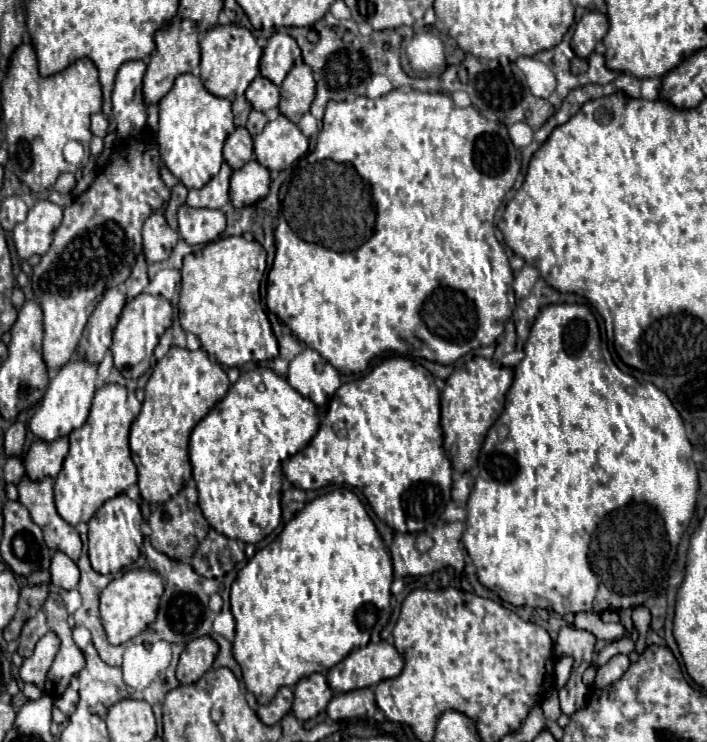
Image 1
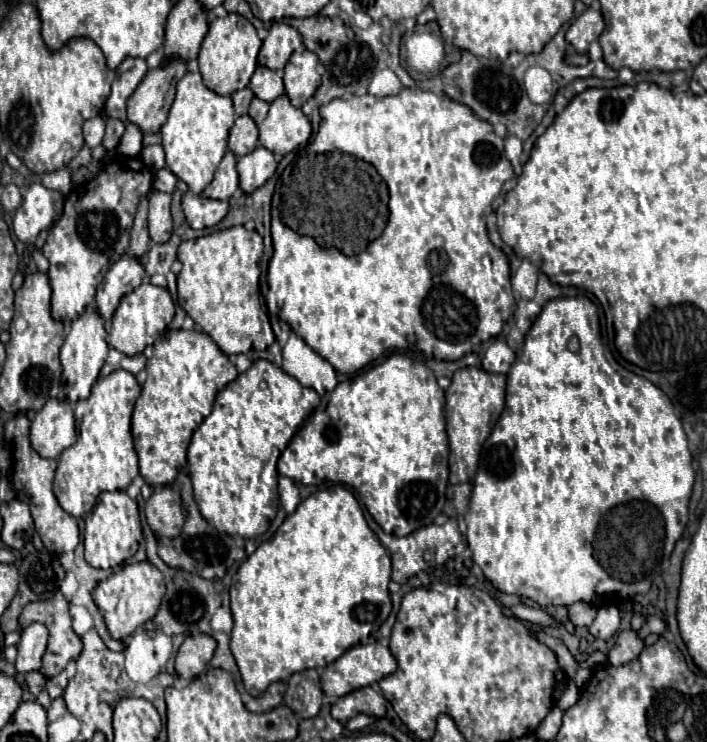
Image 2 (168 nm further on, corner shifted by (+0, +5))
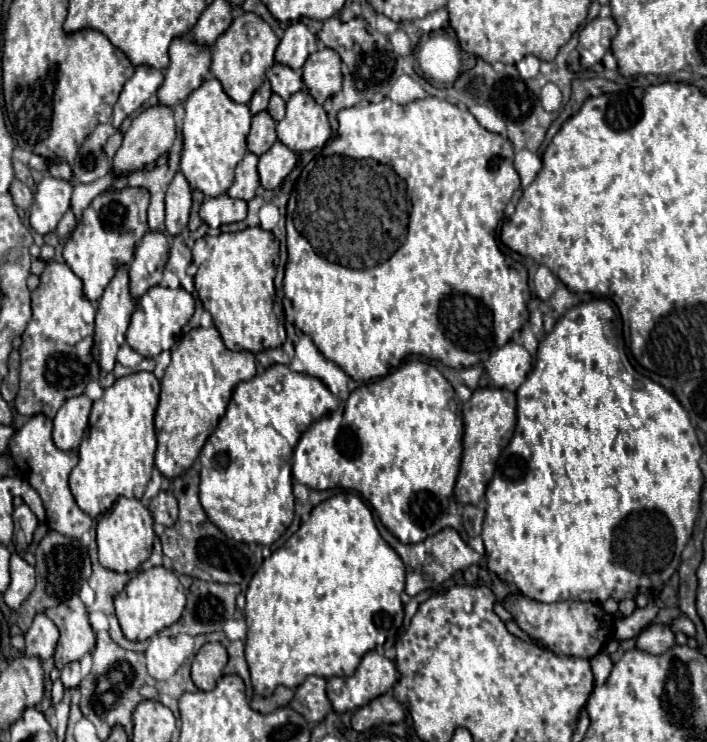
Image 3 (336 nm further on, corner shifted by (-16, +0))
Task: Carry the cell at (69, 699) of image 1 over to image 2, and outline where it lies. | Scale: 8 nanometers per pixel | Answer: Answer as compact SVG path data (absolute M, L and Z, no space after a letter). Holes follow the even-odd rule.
M62 671L60 675L56 675L56 677L52 677L52 679L46 681L46 691L48 691L48 695L50 695L52 699L56 699L56 697L62 697L62 695L64 695L66 685L68 685L68 677L66 677L66 673Z

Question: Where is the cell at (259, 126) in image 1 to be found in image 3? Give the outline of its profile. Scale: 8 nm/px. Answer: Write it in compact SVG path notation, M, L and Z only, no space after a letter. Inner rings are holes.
M272 94L272 98L270 98L270 104L268 104L268 114L272 116L272 120L280 122L280 120L284 118L284 108L286 108L286 102L284 102L280 96Z

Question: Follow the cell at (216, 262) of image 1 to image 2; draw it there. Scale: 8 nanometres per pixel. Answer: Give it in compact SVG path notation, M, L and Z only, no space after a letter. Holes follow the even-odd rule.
M230 227L230 229L214 231L214 233L210 233L210 235L202 235L202 237L192 239L192 241L184 241L184 243L178 247L178 259L182 261L182 271L180 271L180 275L178 275L178 301L180 301L180 305L184 307L184 311L196 321L196 325L198 325L204 333L208 333L208 335L218 343L218 347L220 347L226 355L248 353L250 350L265 350L275 341L267 311L265 308L261 308L263 305L262 298L264 298L264 295L268 292L266 279L260 279L261 269L259 267L259 262L263 255L263 249L262 237L256 231L248 231L244 229L244 227Z

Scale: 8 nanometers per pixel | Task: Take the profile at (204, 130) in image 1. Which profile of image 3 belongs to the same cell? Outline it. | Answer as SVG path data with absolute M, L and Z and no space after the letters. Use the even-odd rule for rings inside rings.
M216 78L204 80L184 102L182 122L182 158L180 170L190 188L200 190L206 198L216 198L228 190L234 180L234 168L246 154L246 136L250 132L252 114L246 104L238 104L222 90Z

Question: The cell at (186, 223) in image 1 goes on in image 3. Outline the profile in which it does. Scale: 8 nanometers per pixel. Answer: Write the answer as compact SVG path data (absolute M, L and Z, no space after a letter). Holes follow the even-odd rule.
M222 194L218 198L208 198L200 206L200 218L210 228L220 228L222 224L240 222L246 218L246 202L232 200L228 194Z

